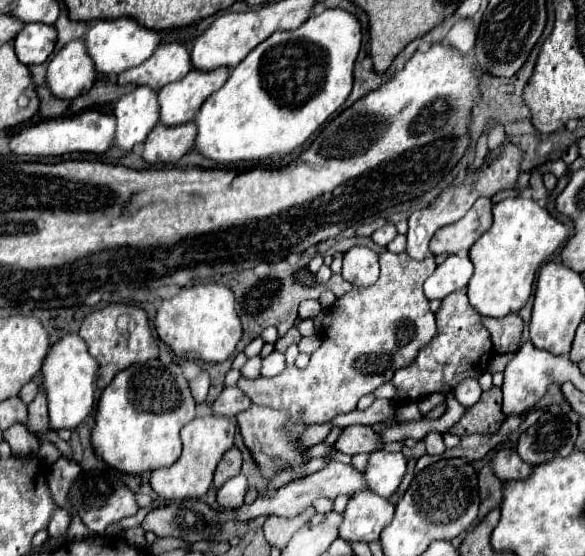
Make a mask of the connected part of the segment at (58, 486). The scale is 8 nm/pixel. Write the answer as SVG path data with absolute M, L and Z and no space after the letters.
M60 457L52 465L52 471L50 471L50 477L48 477L48 485L50 485L50 491L52 491L55 503L69 512L71 512L71 506L68 493L80 473L81 467L77 462Z

